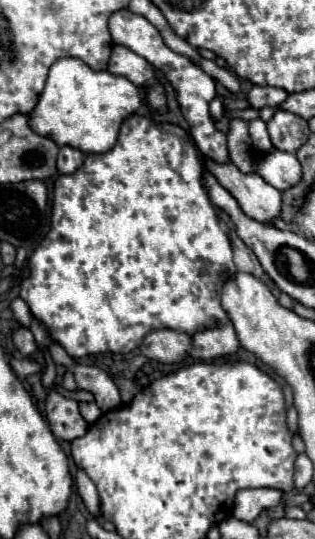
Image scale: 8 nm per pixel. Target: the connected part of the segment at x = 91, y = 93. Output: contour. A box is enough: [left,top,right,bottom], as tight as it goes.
[29,57,141,153]

